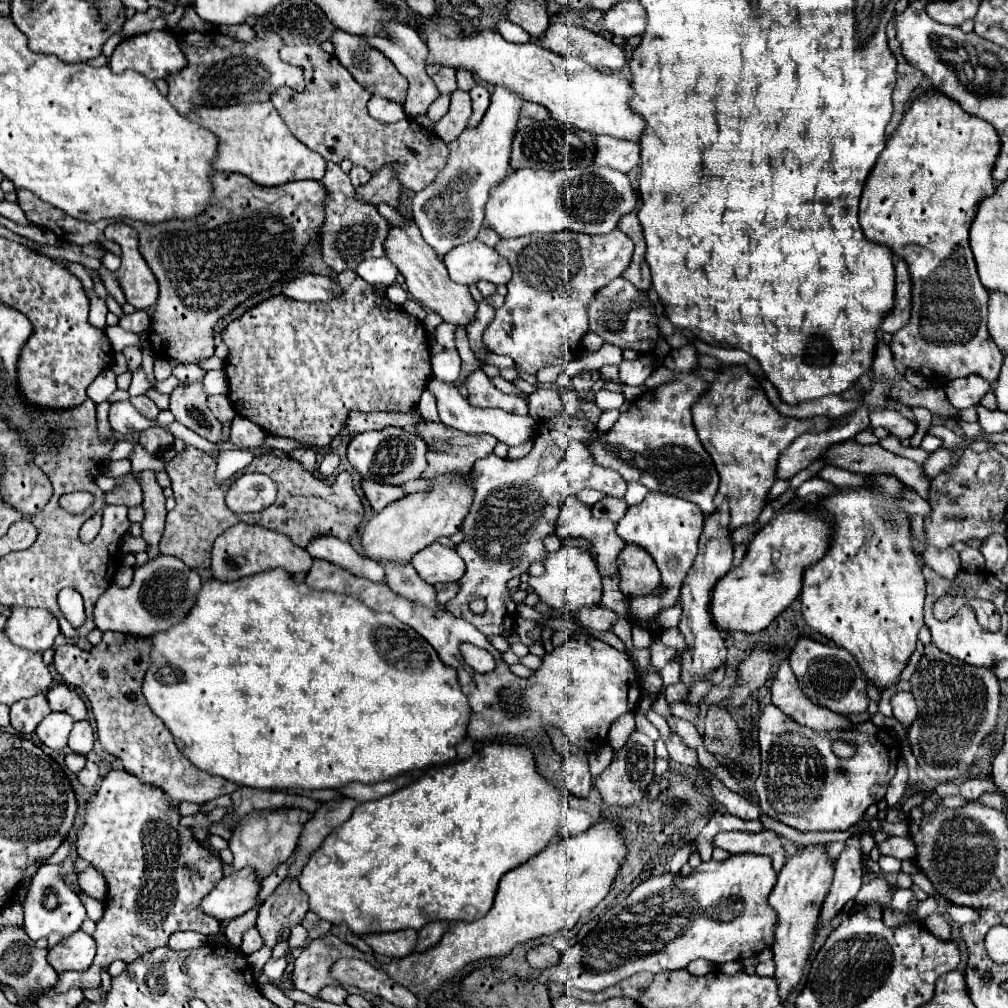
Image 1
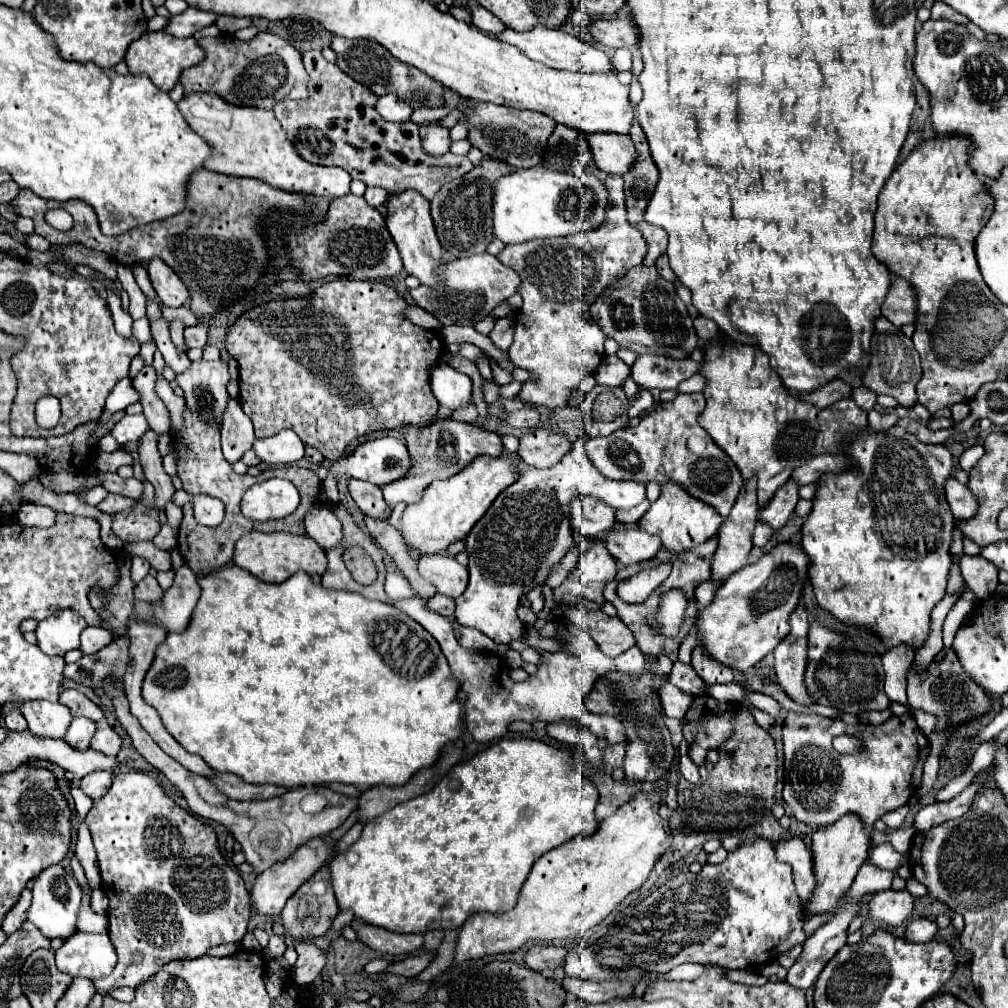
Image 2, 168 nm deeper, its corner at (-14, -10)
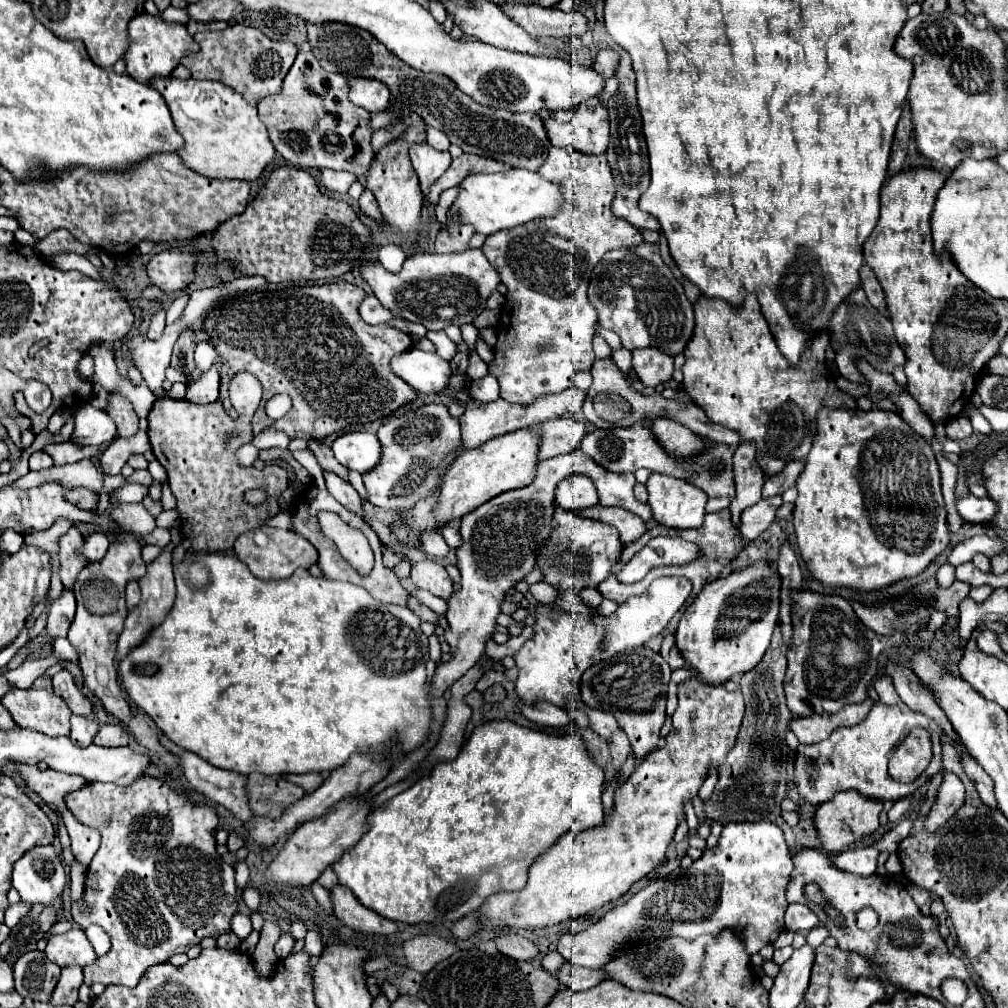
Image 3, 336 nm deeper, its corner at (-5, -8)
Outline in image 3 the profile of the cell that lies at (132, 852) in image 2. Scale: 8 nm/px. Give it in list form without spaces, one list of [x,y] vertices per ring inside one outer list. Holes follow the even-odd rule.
[[[141,777],[135,785],[129,785],[129,787],[117,787],[117,785],[111,785],[111,783],[87,783],[85,787],[77,789],[77,791],[71,791],[65,795],[65,805],[67,809],[73,813],[73,817],[87,825],[87,827],[97,827],[101,831],[101,847],[97,849],[93,861],[89,863],[89,869],[87,869],[87,877],[85,877],[85,893],[79,901],[75,901],[71,907],[71,913],[73,913],[73,919],[75,923],[79,921],[89,921],[87,925],[101,925],[109,937],[111,937],[111,951],[103,957],[99,957],[93,965],[87,965],[85,967],[85,983],[87,985],[93,985],[93,983],[103,983],[103,985],[125,985],[125,987],[135,987],[141,979],[141,975],[151,967],[151,965],[157,965],[157,963],[165,963],[169,961],[175,953],[187,953],[193,945],[197,945],[201,939],[205,937],[219,937],[227,931],[231,931],[229,927],[229,921],[231,917],[237,913],[237,887],[235,887],[235,869],[225,863],[219,853],[217,853],[217,843],[215,843],[215,829],[217,829],[217,811],[213,807],[207,807],[207,805],[195,805],[191,803],[185,795],[179,795],[175,793],[165,781],[161,779],[155,779],[155,777]],[[105,817],[111,817],[113,821],[111,823],[105,823],[103,819]]]

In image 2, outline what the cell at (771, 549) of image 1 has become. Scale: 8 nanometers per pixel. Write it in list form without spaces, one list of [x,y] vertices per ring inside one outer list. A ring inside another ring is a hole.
[[[778,543],[754,565],[746,565],[730,575],[708,605],[696,617],[698,633],[706,651],[720,663],[746,671],[762,661],[790,633],[790,615],[798,607],[810,559],[798,543]]]

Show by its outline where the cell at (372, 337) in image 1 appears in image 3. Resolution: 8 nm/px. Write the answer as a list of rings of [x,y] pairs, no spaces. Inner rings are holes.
[[[329,283],[329,285],[303,285],[303,287],[299,287],[299,285],[293,285],[291,287],[291,303],[289,303],[289,287],[285,287],[285,289],[275,289],[275,291],[255,291],[255,293],[239,293],[239,295],[233,295],[231,299],[227,299],[227,301],[223,301],[223,303],[219,303],[217,307],[213,307],[209,313],[207,313],[207,317],[205,317],[205,323],[203,323],[203,331],[205,331],[205,335],[207,335],[207,343],[209,345],[213,345],[213,349],[217,351],[217,357],[221,359],[221,371],[219,371],[219,375],[221,375],[221,391],[219,391],[219,399],[221,399],[221,403],[223,403],[223,407],[229,411],[229,415],[235,419],[237,417],[237,413],[235,413],[235,409],[231,407],[231,403],[229,403],[229,393],[227,393],[227,387],[229,387],[229,381],[231,381],[231,377],[233,375],[237,375],[237,373],[241,373],[241,371],[247,371],[247,373],[253,373],[259,381],[261,381],[261,385],[263,385],[263,401],[261,401],[261,405],[259,405],[259,409],[257,409],[257,413],[255,413],[255,417],[253,417],[253,433],[257,435],[261,429],[265,429],[265,427],[275,427],[275,429],[279,429],[279,431],[285,431],[291,439],[295,439],[295,437],[303,437],[303,439],[325,439],[327,435],[331,435],[331,433],[339,433],[339,431],[343,431],[345,427],[349,427],[349,425],[359,425],[359,423],[369,423],[369,421],[375,421],[375,419],[381,419],[381,417],[387,417],[391,411],[395,411],[397,407],[401,407],[401,405],[405,405],[405,403],[411,403],[413,399],[415,399],[415,391],[401,379],[401,377],[395,377],[395,373],[391,371],[391,367],[389,367],[389,361],[391,361],[391,357],[393,355],[399,355],[399,353],[403,353],[403,351],[407,351],[409,347],[411,347],[411,337],[407,335],[407,333],[403,333],[403,331],[397,331],[397,329],[393,329],[393,327],[389,327],[389,325],[367,325],[363,319],[361,319],[361,315],[359,315],[359,303],[365,299],[365,291],[361,289],[361,287],[357,287],[357,285],[351,285],[351,283]],[[277,393],[289,393],[291,395],[291,399],[293,399],[293,407],[291,407],[291,411],[285,415],[285,417],[281,417],[279,421],[273,421],[273,419],[269,419],[267,417],[267,413],[265,413],[265,403],[273,397],[273,395],[277,395]]]

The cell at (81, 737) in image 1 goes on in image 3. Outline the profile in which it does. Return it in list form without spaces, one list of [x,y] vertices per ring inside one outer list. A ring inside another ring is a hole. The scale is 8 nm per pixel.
[[[101,725],[97,737],[95,737],[95,745],[101,747],[125,747],[129,745],[131,735],[125,731],[125,727],[121,725]]]

